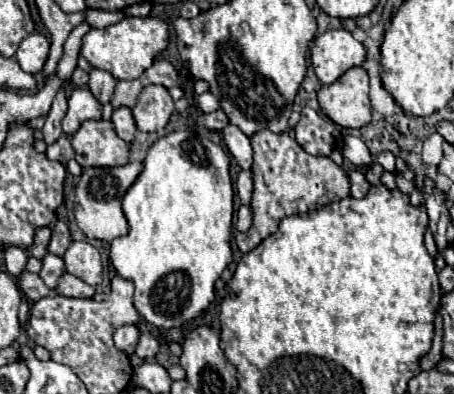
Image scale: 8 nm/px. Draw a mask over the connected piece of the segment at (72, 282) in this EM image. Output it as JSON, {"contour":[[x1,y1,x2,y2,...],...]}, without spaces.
{"contour":[[64,272,58,286,56,286,56,294,60,296,68,296,68,298,92,298,94,296,94,288,84,284,80,278]]}

